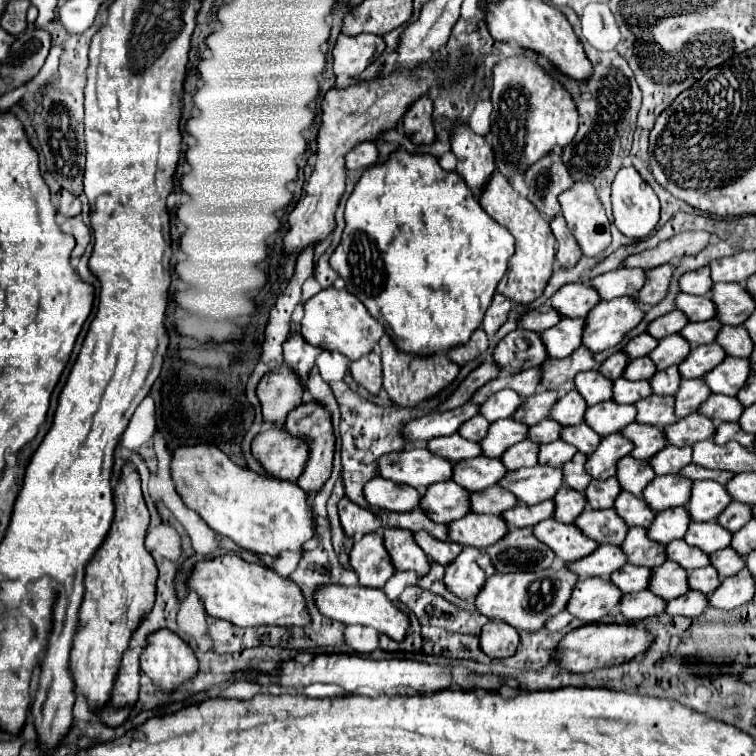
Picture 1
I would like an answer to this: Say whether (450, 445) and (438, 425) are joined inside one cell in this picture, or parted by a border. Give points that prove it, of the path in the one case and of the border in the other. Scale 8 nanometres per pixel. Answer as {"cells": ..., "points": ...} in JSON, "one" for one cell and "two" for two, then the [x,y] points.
{"cells":"two","points":[[426,444],[429,440],[432,440],[433,438],[452,436],[453,434],[458,433]]}

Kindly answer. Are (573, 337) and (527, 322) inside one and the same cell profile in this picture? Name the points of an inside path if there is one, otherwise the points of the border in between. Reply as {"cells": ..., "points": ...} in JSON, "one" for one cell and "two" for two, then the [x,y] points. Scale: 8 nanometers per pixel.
{"cells":"two","points":[[541,335],[541,332],[545,332],[545,330],[553,328],[553,326],[556,326],[561,320],[563,320],[564,317]]}

